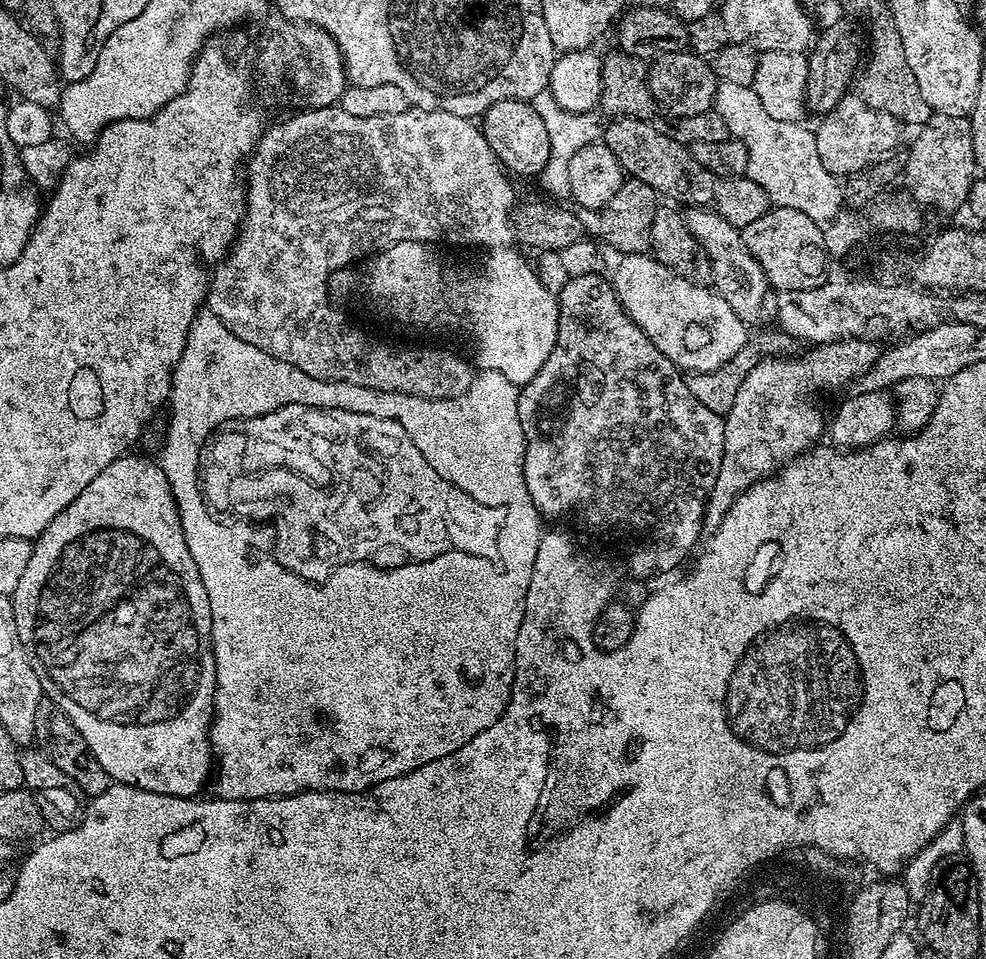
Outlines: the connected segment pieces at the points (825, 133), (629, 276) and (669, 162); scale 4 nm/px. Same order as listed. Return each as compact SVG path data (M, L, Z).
M859 94L842 97L833 112L823 117L820 128L815 129L818 155L830 174L847 178L856 172L866 170L880 160L887 160L900 144L901 121L895 120L890 114L874 110Z
M648 254L624 256L620 261L614 275L614 287L624 309L677 368L688 370L693 366L711 365L721 359L720 352L731 354L742 350L748 343L749 325L730 310L730 302L722 299L719 292L675 276Z
M613 119L610 124L603 129L602 143L618 158L629 177L646 182L661 197L669 196L677 200L672 201L677 205L684 204L680 206L709 208L741 230L750 226L754 218L762 218L762 214L768 212L770 201L762 186L748 180L746 175L722 178L710 174L710 170L694 158L689 145L675 141L663 127L655 128L652 120Z

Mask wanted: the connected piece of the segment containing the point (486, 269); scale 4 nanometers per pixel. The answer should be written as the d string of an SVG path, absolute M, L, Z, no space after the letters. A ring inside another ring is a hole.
M398 242L394 246L390 246L384 252L377 252L363 265L364 268L360 272L360 276L355 276L352 268L344 268L336 273L333 277L335 287L340 287L344 292L361 292L364 296L369 296L382 311L388 316L393 316L400 324L417 324L420 328L429 328L432 332L445 332L448 336L457 336L466 347L472 351L471 359L475 361L483 371L497 372L503 374L505 378L510 378L510 382L514 382L518 386L530 383L534 378L534 374L538 374L542 370L544 363L550 358L552 351L557 348L556 339L558 338L558 328L560 326L560 305L557 297L550 290L546 290L546 286L542 286L542 282L538 278L535 267L524 256L519 256L515 252L515 247L498 248L487 253L488 256L481 262L477 268L455 268L452 264L447 264L442 257L439 256L437 249L430 244L422 242Z

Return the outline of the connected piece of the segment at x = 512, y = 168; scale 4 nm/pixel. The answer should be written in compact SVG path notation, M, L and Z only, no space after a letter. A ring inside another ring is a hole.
M527 100L498 102L484 111L482 131L490 150L494 150L500 163L513 177L539 177L550 158L550 134L546 130L546 122L542 122L542 114L538 114L535 103Z

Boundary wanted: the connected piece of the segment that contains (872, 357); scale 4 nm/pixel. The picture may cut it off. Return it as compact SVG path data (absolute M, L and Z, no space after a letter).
M857 338L854 340L840 340L837 344L818 344L812 347L809 347L808 352L804 352L801 356L792 356L789 355L785 358L783 355L771 356L766 360L763 360L754 366L754 370L746 376L744 382L742 382L741 389L738 390L738 399L734 402L734 406L731 410L726 413L726 419L724 422L724 429L726 430L726 442L724 443L724 467L723 471L728 472L760 472L756 474L779 474L783 468L788 464L793 464L796 459L800 456L803 456L806 452L811 452L813 448L817 447L820 435L825 435L826 432L826 416L824 420L824 412L820 408L816 408L816 395L819 394L823 388L836 388L839 384L848 384L855 381L857 378L864 375L869 368L872 367L872 363L875 362L878 355L877 345L872 342L865 342L863 339Z

